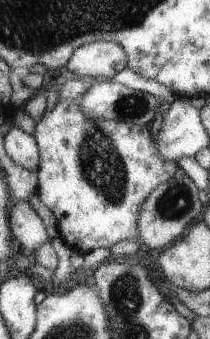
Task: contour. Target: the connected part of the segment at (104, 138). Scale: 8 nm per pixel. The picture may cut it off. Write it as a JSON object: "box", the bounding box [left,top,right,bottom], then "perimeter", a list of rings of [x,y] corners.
{"box":[36,99,178,254],"perimeter":[[[64,99],[54,109],[46,111],[36,123],[36,141],[40,147],[39,199],[54,213],[59,238],[70,249],[86,254],[94,249],[109,249],[126,239],[141,241],[138,219],[146,199],[162,183],[174,179],[178,161],[166,161],[158,155],[149,126],[131,125],[122,121],[86,117],[80,109],[80,99]]]}

